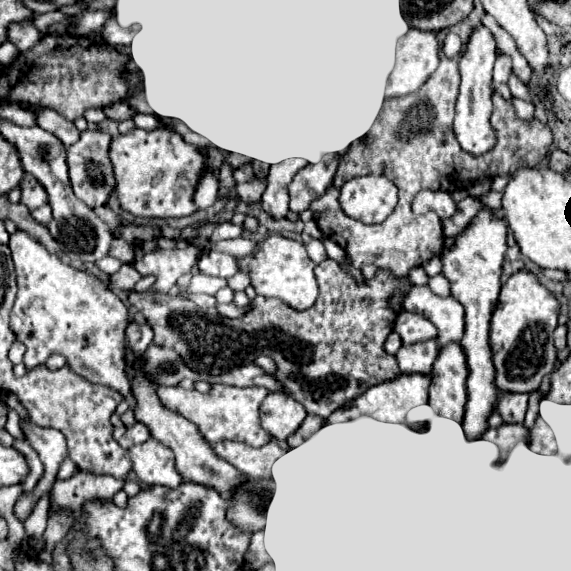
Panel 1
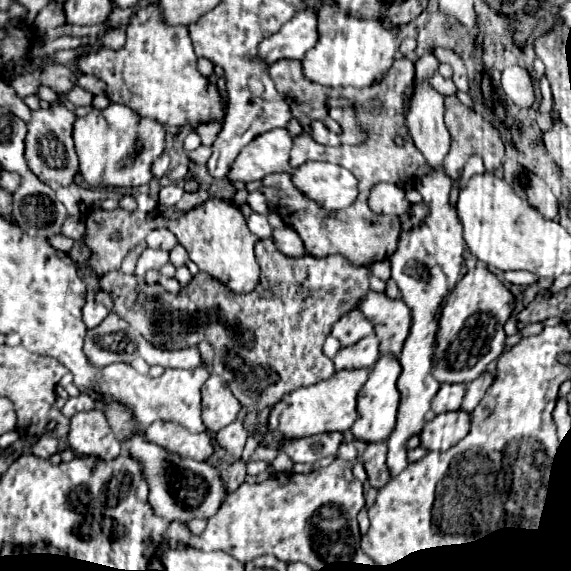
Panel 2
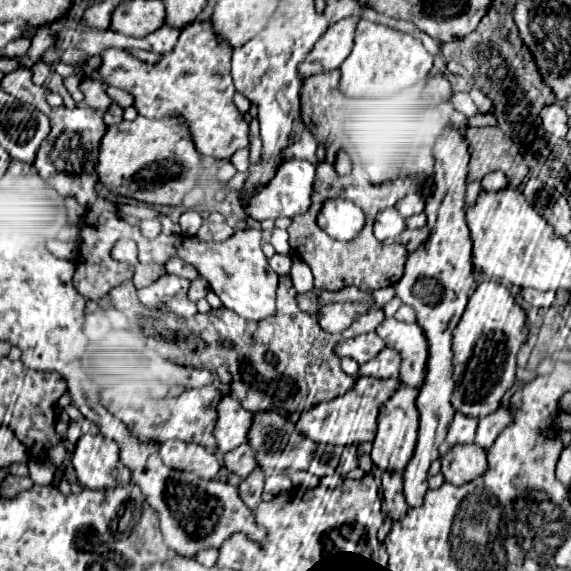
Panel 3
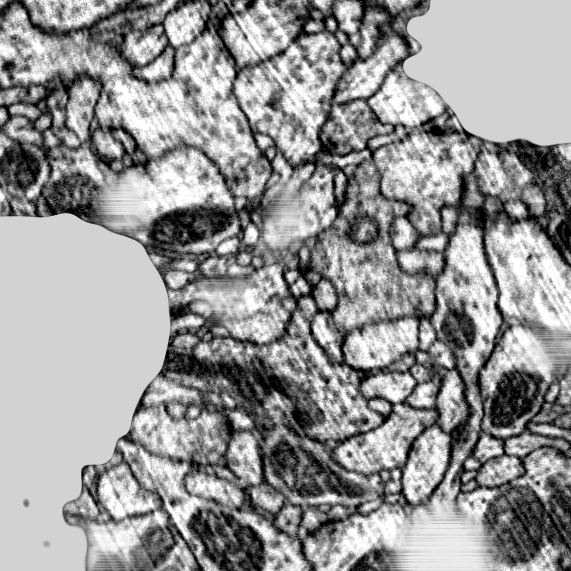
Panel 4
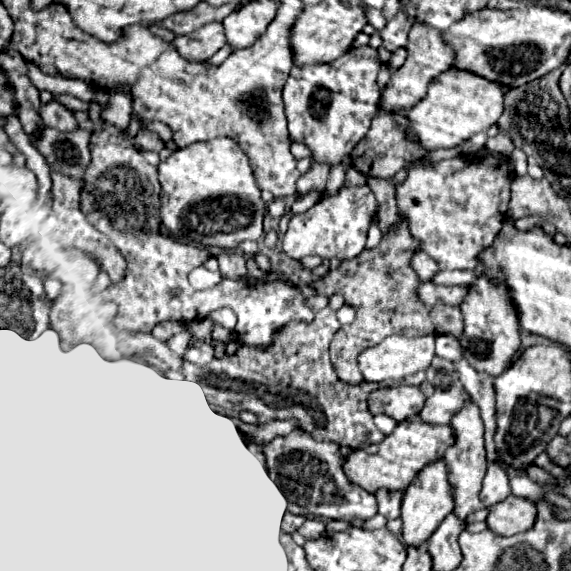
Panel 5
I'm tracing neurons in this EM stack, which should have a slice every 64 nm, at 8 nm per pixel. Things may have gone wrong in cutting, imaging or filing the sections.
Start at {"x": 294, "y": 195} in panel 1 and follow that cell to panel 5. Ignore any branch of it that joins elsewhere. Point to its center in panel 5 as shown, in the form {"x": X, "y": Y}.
{"x": 338, "y": 226}

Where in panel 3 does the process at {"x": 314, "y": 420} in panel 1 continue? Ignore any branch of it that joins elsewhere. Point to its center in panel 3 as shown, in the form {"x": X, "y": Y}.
{"x": 241, "y": 460}

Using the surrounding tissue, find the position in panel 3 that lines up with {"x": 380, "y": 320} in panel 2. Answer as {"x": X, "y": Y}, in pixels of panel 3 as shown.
{"x": 393, "y": 338}

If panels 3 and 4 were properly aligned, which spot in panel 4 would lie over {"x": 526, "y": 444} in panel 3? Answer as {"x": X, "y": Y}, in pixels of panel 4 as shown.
{"x": 558, "y": 454}

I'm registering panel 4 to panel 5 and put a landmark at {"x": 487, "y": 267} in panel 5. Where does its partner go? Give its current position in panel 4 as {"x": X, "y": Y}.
{"x": 456, "y": 236}

